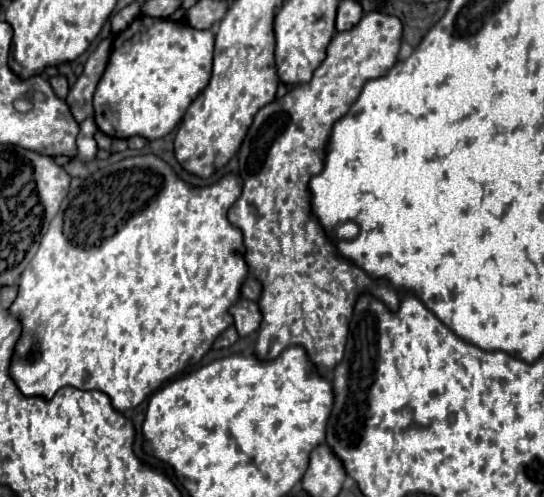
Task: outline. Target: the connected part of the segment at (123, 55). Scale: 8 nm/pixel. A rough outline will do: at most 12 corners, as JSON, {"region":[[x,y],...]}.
{"region":[[138,17],[94,93],[108,137],[168,135],[208,85],[214,37]]}

